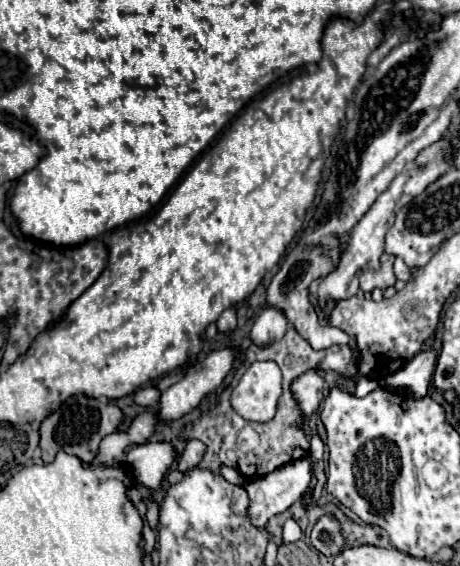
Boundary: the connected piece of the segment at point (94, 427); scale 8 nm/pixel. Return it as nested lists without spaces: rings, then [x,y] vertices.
[[[83,394],[79,396],[71,396],[67,402],[61,404],[59,410],[55,410],[51,416],[47,416],[41,424],[41,450],[43,450],[43,462],[51,464],[57,456],[59,450],[69,452],[71,456],[77,456],[81,460],[81,464],[89,464],[93,460],[93,456],[97,454],[97,446],[101,442],[103,436],[111,434],[117,430],[117,426],[121,424],[123,414],[115,404],[97,400],[97,398],[87,398]]]

